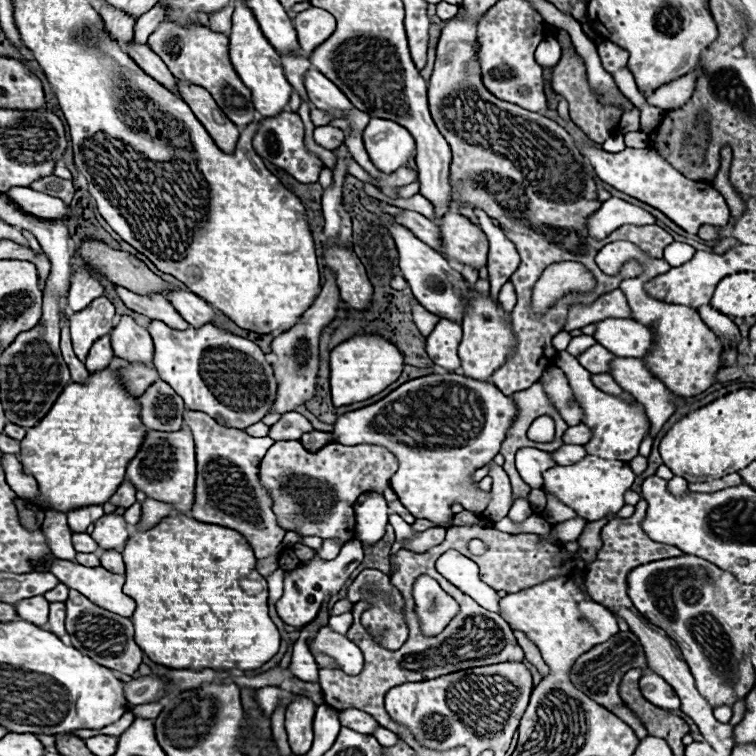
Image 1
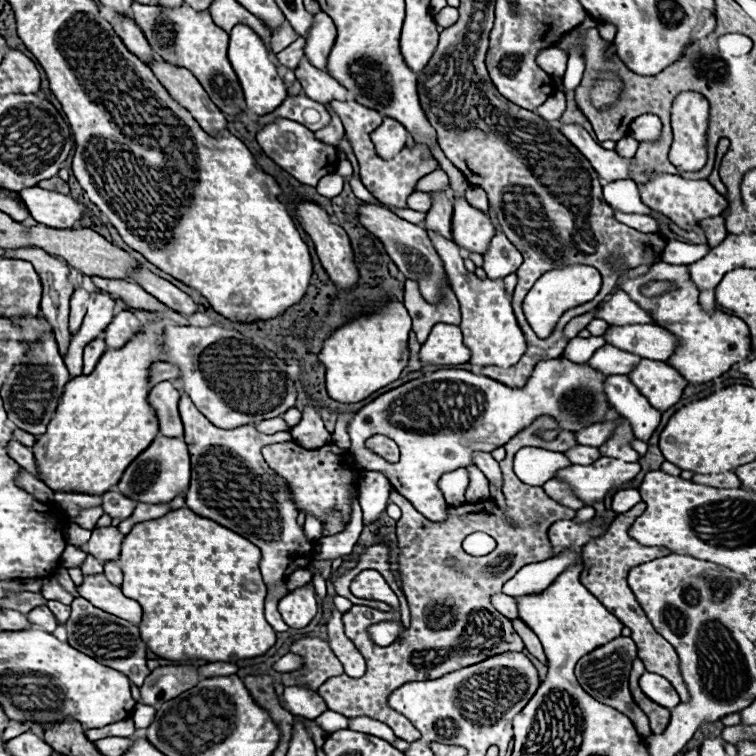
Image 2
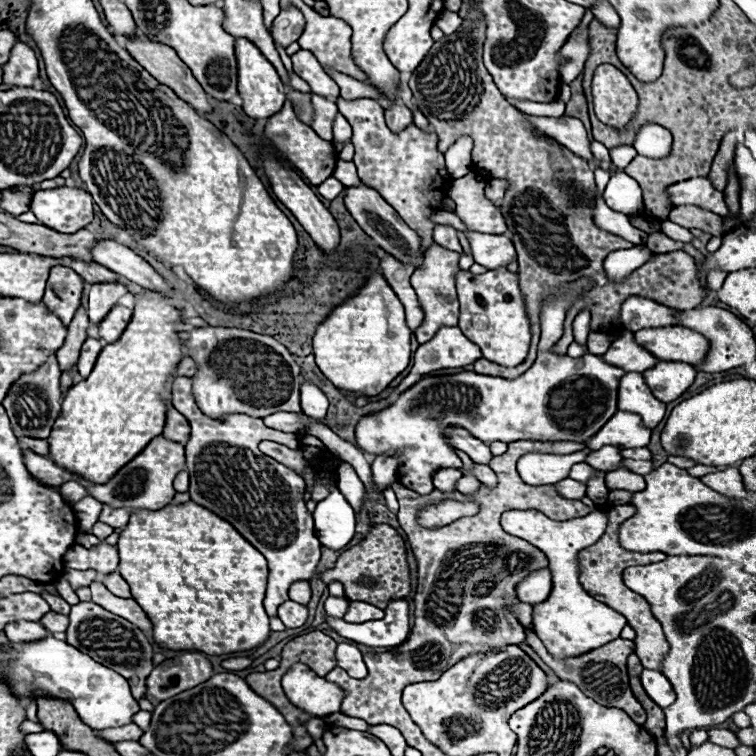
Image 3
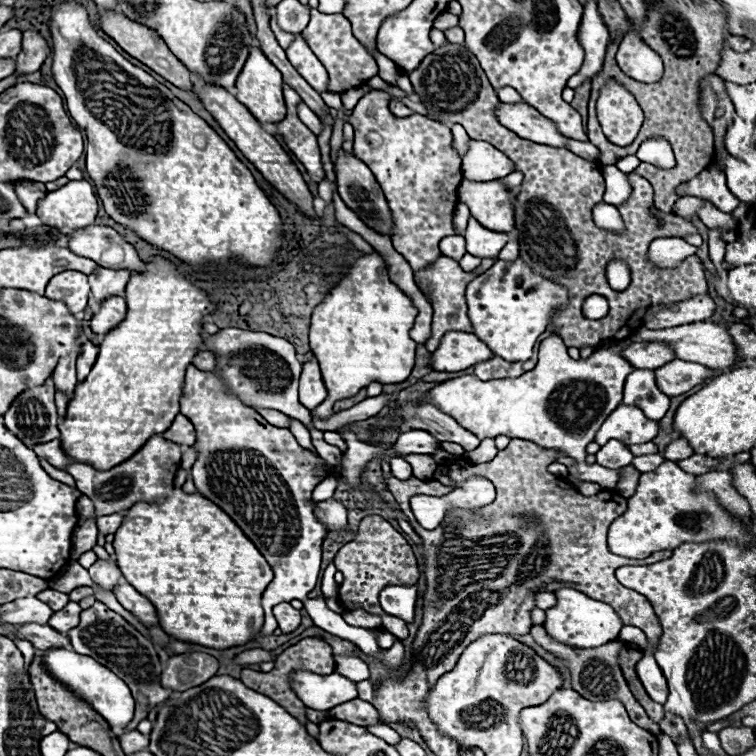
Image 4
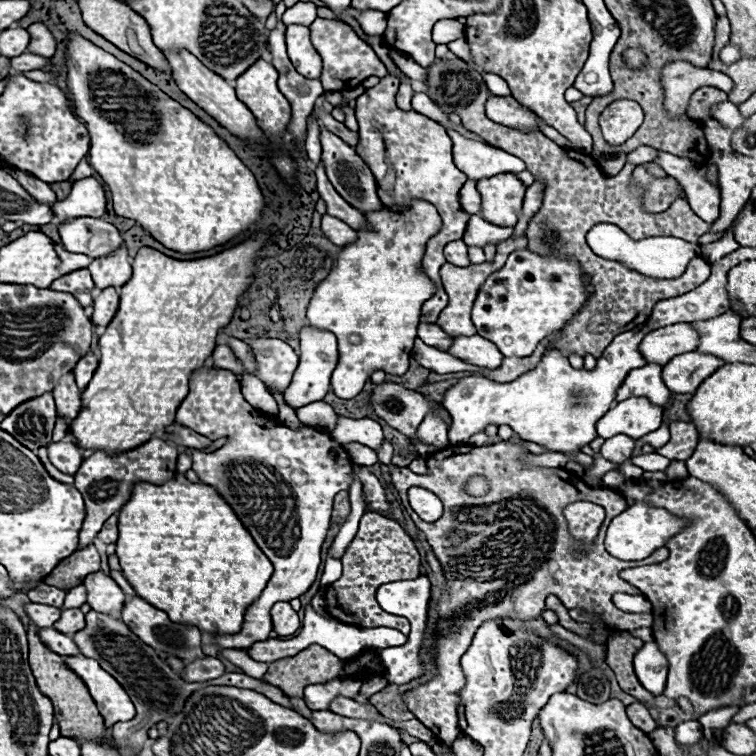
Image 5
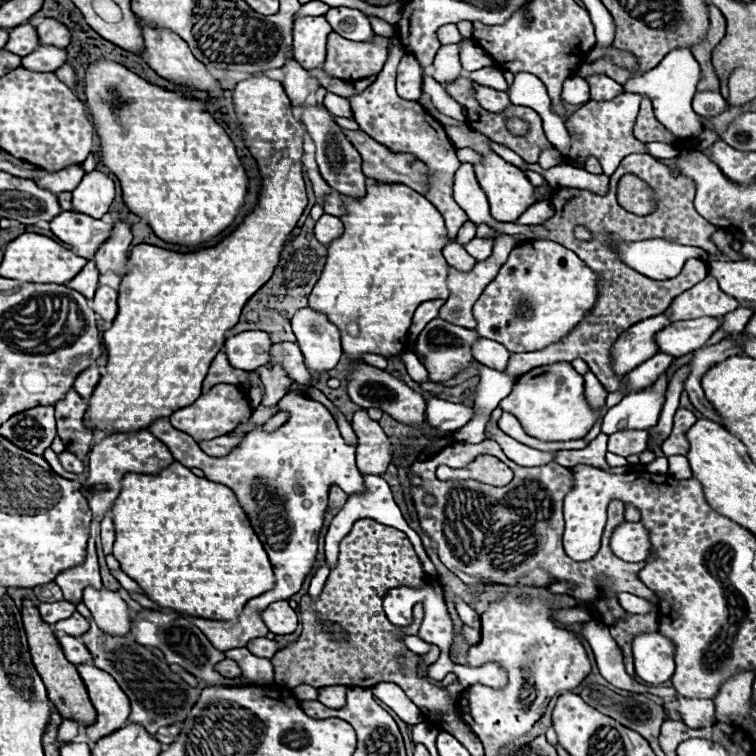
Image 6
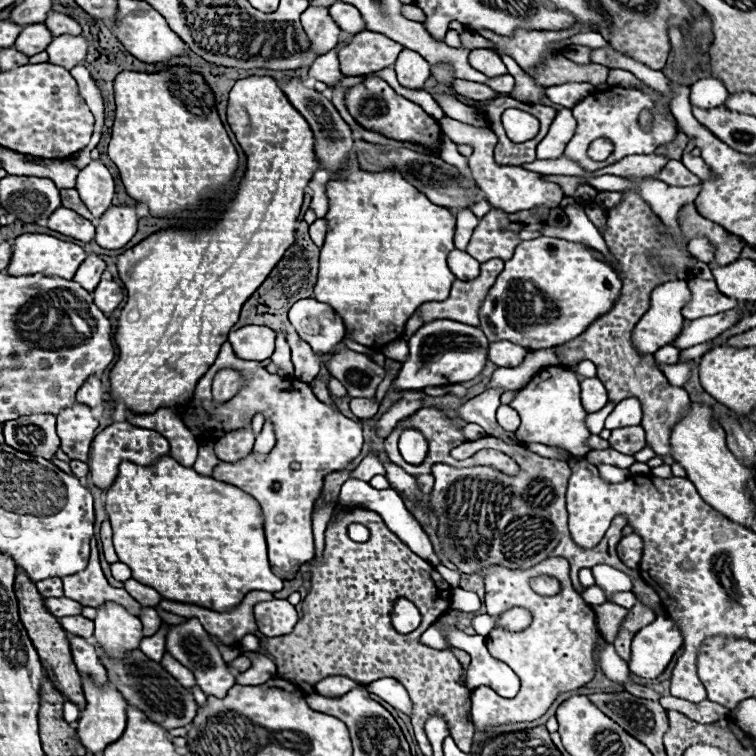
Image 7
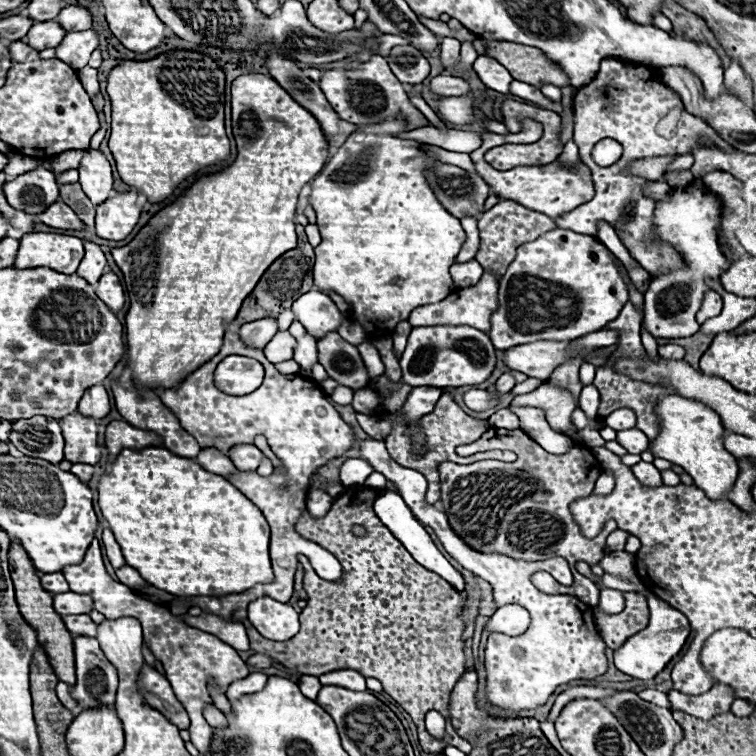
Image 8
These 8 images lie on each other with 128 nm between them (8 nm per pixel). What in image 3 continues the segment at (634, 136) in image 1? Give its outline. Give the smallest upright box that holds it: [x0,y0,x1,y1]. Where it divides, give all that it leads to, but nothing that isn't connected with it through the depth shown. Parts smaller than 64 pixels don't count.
[610,146,636,170]

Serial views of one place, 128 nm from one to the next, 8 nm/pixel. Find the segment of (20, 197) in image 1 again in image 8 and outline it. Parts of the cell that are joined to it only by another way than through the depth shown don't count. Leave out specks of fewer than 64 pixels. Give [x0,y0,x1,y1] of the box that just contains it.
[80,150,112,204]

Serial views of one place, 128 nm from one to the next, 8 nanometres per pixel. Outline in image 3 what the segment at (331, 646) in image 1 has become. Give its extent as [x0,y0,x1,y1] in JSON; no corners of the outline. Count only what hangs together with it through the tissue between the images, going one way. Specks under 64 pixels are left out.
[324,596,367,679]

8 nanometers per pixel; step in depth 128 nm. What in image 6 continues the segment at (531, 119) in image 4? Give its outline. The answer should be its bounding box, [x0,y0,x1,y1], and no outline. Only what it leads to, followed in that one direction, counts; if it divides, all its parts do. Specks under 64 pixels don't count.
[472,84,510,112]

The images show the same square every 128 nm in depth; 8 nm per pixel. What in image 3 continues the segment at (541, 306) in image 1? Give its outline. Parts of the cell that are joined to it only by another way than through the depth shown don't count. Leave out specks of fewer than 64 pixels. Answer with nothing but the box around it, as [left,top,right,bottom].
[356,278,624,494]

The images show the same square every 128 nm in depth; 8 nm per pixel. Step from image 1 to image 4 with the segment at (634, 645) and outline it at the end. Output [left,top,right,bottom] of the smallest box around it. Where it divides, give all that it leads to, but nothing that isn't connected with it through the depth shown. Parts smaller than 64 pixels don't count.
[530,624,660,732]

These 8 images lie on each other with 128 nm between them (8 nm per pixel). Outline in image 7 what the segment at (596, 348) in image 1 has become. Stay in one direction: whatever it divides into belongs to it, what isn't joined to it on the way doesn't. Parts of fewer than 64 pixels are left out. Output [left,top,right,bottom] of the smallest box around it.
[672,302,744,348]

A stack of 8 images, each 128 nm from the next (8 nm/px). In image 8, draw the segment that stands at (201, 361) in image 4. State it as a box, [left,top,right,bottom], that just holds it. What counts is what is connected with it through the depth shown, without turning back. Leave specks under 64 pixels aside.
[240,316,278,350]

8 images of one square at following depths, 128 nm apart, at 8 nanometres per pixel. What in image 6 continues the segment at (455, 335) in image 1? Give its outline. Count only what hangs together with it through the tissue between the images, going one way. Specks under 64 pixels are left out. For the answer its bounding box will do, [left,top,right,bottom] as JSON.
[472,338,512,370]

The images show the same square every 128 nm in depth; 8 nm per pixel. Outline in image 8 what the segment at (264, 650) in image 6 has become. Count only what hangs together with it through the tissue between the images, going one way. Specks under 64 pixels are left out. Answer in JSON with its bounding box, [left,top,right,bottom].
[186,614,250,650]

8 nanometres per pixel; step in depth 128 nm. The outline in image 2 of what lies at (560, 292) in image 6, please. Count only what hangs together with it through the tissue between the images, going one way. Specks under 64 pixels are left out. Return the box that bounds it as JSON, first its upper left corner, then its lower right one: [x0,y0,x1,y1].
[428,232,526,368]

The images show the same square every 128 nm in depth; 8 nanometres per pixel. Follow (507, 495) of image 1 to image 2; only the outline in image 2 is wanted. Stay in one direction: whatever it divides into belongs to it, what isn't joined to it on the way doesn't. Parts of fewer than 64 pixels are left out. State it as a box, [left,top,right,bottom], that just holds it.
[474,452,502,486]

